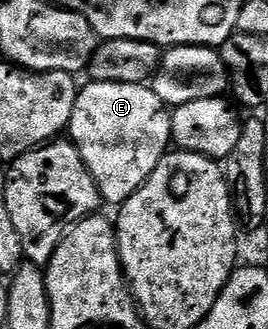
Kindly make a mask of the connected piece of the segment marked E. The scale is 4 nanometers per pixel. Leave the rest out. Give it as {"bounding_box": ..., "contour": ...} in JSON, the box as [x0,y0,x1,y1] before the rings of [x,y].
{"bounding_box":[68,82,172,205],"contour":[[[87,82],[87,87],[83,86],[76,97],[76,105],[72,109],[72,117],[70,118],[70,126],[68,128],[69,142],[73,143],[78,148],[80,157],[84,161],[86,168],[92,173],[92,177],[98,186],[98,192],[102,195],[102,203],[114,203],[120,205],[124,201],[128,201],[128,197],[132,197],[132,193],[139,191],[144,185],[144,181],[148,181],[148,177],[156,169],[156,165],[160,165],[160,161],[165,157],[172,147],[170,138],[170,117],[171,112],[168,110],[165,103],[160,101],[160,97],[156,97],[153,86],[145,83],[95,83]]]}

